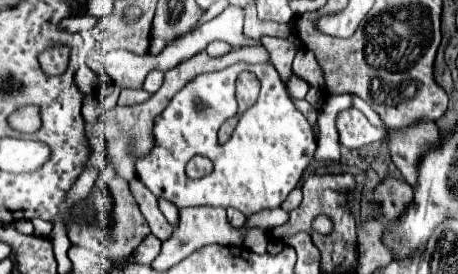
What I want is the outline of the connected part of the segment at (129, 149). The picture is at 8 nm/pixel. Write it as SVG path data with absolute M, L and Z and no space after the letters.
M245 46L245 48L235 48L229 54L221 56L221 58L211 58L207 56L207 52L201 52L197 56L193 56L191 60L185 60L183 64L175 66L173 70L165 72L165 82L159 88L159 92L155 92L147 102L135 104L135 106L115 106L111 110L105 110L99 120L95 124L91 124L91 128L85 130L85 138L87 144L91 146L91 152L87 156L85 166L93 166L97 170L103 170L107 164L111 164L115 168L115 172L125 178L127 182L135 178L135 166L131 166L131 160L135 156L143 156L143 152L147 152L147 148L151 146L151 120L163 112L163 108L167 108L167 104L171 102L171 98L185 86L189 84L195 76L205 74L205 72L215 72L215 70L223 70L235 62L269 62L269 52L263 46Z

